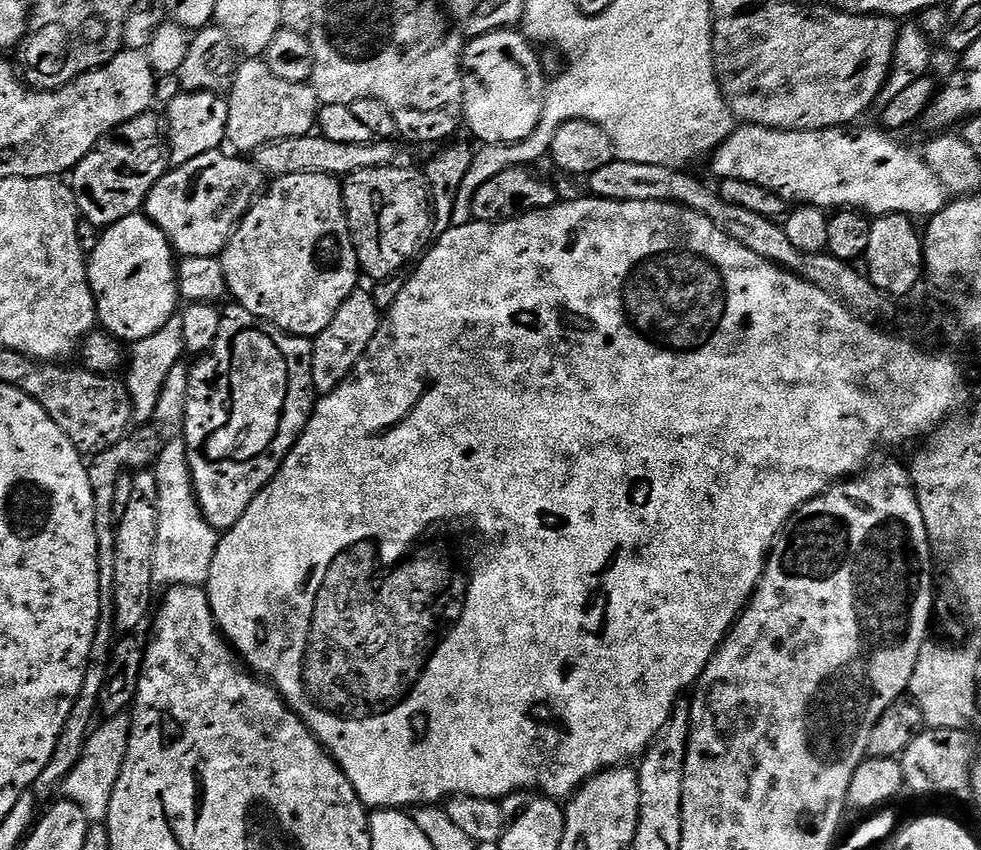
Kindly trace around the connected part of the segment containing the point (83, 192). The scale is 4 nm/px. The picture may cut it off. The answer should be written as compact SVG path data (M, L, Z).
M141 114L119 124L99 140L94 150L90 150L70 173L68 184L75 194L76 207L80 210L90 208L98 230L137 215L150 190L166 173L166 140L162 135L162 124L148 115Z

